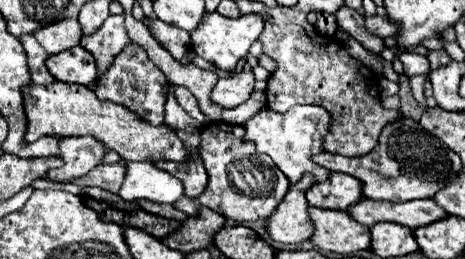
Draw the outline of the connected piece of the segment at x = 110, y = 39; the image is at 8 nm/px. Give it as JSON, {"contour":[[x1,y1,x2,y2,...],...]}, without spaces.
{"contour":[[108,16,106,22,102,24,102,28,92,34,92,36,84,36,80,46,84,46,88,52,92,52,92,56,96,58,98,64,98,76,106,70,106,66,112,62,112,58,124,48,124,44,128,44,130,38,126,36,126,28,124,28,124,16]]}

